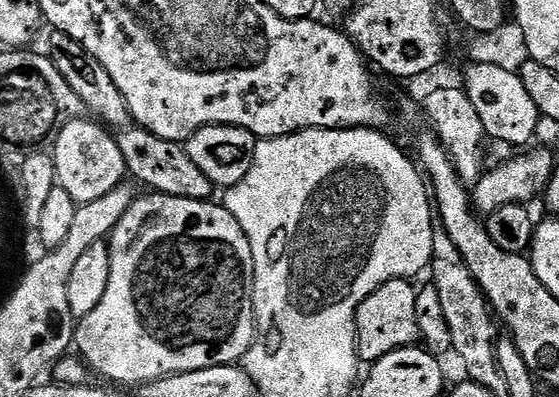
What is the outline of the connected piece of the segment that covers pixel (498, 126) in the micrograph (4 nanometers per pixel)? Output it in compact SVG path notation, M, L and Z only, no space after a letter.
M477 63L467 64L467 83L465 89L468 98L473 102L477 115L484 123L486 135L492 140L500 140L503 144L527 144L535 136L541 125L541 117L537 106L533 106L533 98L525 91L525 82L521 82L518 71L509 70L507 66L491 66Z

